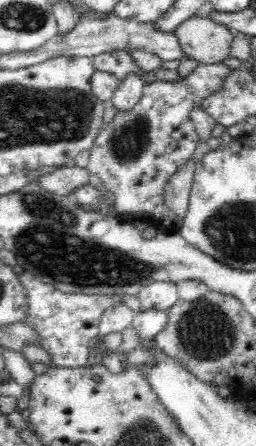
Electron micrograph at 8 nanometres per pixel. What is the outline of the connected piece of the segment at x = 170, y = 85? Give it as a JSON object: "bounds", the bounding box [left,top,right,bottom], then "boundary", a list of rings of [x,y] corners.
{"bounds":[88,64,233,233],"boundary":[[[226,64],[197,66],[184,78],[177,81],[154,81],[145,83],[139,103],[127,113],[118,113],[113,121],[102,129],[97,141],[91,149],[88,172],[101,179],[103,186],[109,191],[115,216],[131,223],[139,217],[150,221],[151,227],[162,232],[179,233],[182,220],[169,210],[164,200],[167,183],[181,171],[181,167],[191,161],[198,143],[198,135],[190,118],[192,109],[202,108],[204,101],[224,87],[226,79],[233,69]]]}

